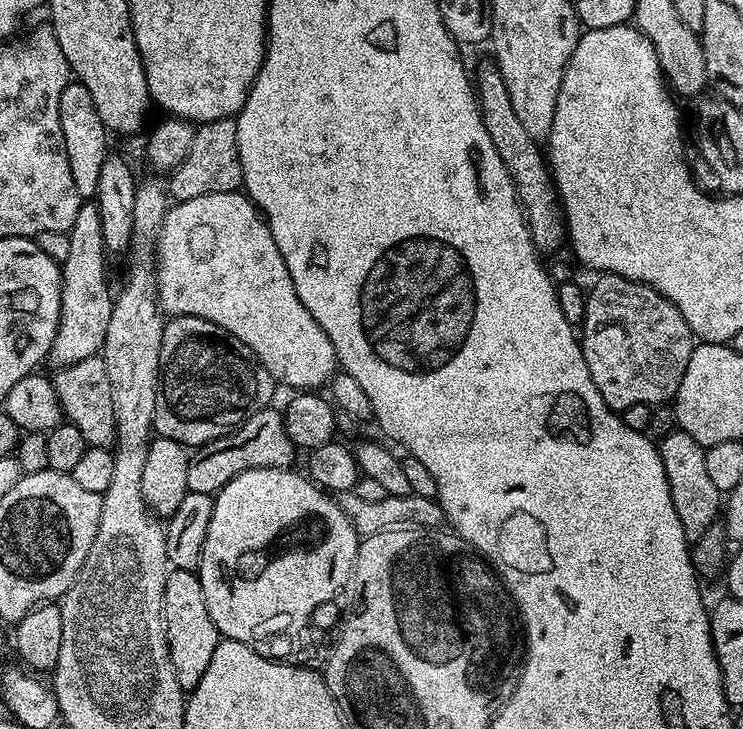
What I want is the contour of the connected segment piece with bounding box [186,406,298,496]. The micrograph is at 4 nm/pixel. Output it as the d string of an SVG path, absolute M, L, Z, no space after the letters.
M272 406L260 409L229 436L201 444L195 449L191 453L186 474L189 492L212 496L225 488L237 474L251 468L292 468L292 459L298 455L298 449L286 434L283 415L274 409Z

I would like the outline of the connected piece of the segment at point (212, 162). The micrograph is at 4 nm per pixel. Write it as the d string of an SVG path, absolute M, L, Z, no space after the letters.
M235 119L206 122L196 128L190 154L173 168L166 180L166 188L173 201L202 198L202 194L226 194L241 191L244 183L242 162L238 158L238 130Z

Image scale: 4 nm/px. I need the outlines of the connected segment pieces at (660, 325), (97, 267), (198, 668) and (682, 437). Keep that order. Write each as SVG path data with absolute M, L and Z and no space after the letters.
M611 274L601 275L597 280L600 281L586 292L588 301L582 325L582 347L590 378L594 378L594 386L598 386L598 394L602 394L613 410L639 404L660 406L671 401L682 382L682 374L686 374L686 366L690 366L694 347L694 337L686 318L682 318L679 310L650 286Z
M81 203L78 218L67 233L70 250L62 262L60 273L60 317L58 330L48 351L47 363L59 370L82 362L82 358L99 356L104 351L106 329L110 327L110 310L114 299L108 289L108 272L104 269L106 249L102 238L102 218L98 218L95 203Z
M181 568L169 571L164 595L164 621L174 678L178 678L180 688L196 688L198 682L202 682L202 674L206 674L206 666L210 666L210 658L214 658L214 650L222 639L210 618L210 610L206 610L206 594L202 594L202 582L196 572L187 572Z
M679 430L663 437L659 441L658 447L662 466L666 470L666 482L670 486L670 498L674 502L674 510L678 510L678 519L682 521L682 530L689 542L701 540L706 534L706 530L710 530L717 523L722 512L722 494L718 490L718 486L714 486L714 481L710 479L708 471L706 471L705 449L698 442L694 442L694 438L690 438L690 434Z

